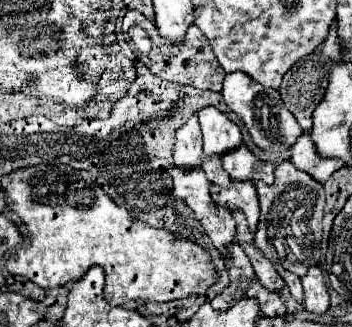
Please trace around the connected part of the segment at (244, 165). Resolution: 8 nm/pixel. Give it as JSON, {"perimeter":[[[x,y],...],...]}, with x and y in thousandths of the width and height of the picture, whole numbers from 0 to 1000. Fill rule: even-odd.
{"perimeter":[[[699,440],[631,471],[636,520],[665,550],[744,550],[756,563],[778,557],[778,502],[739,489]]]}

